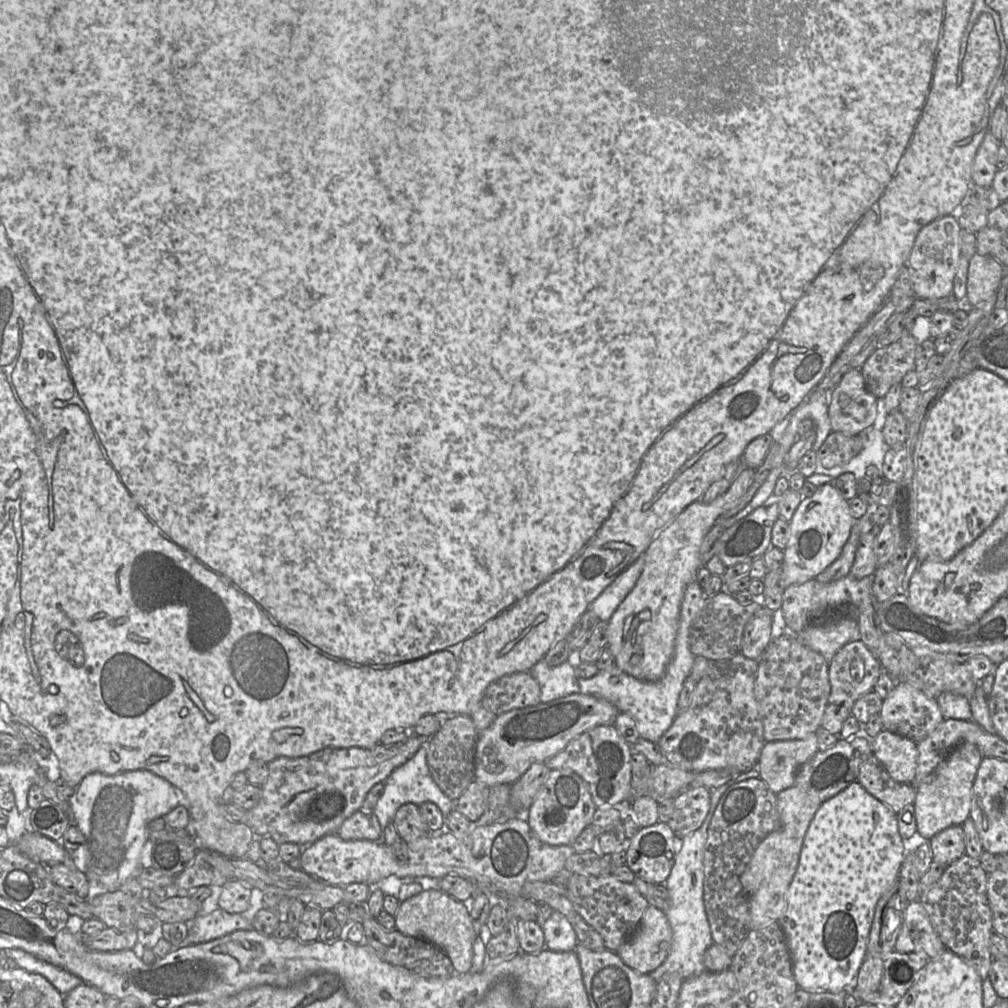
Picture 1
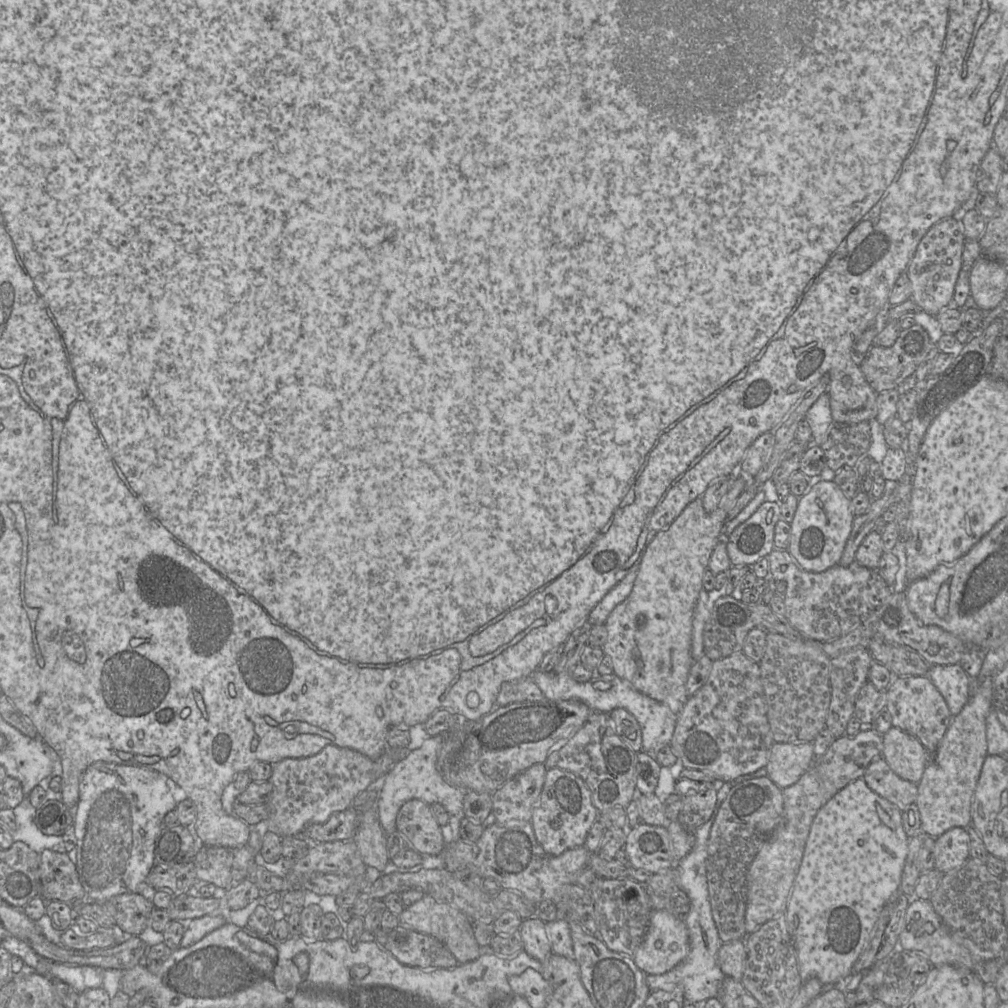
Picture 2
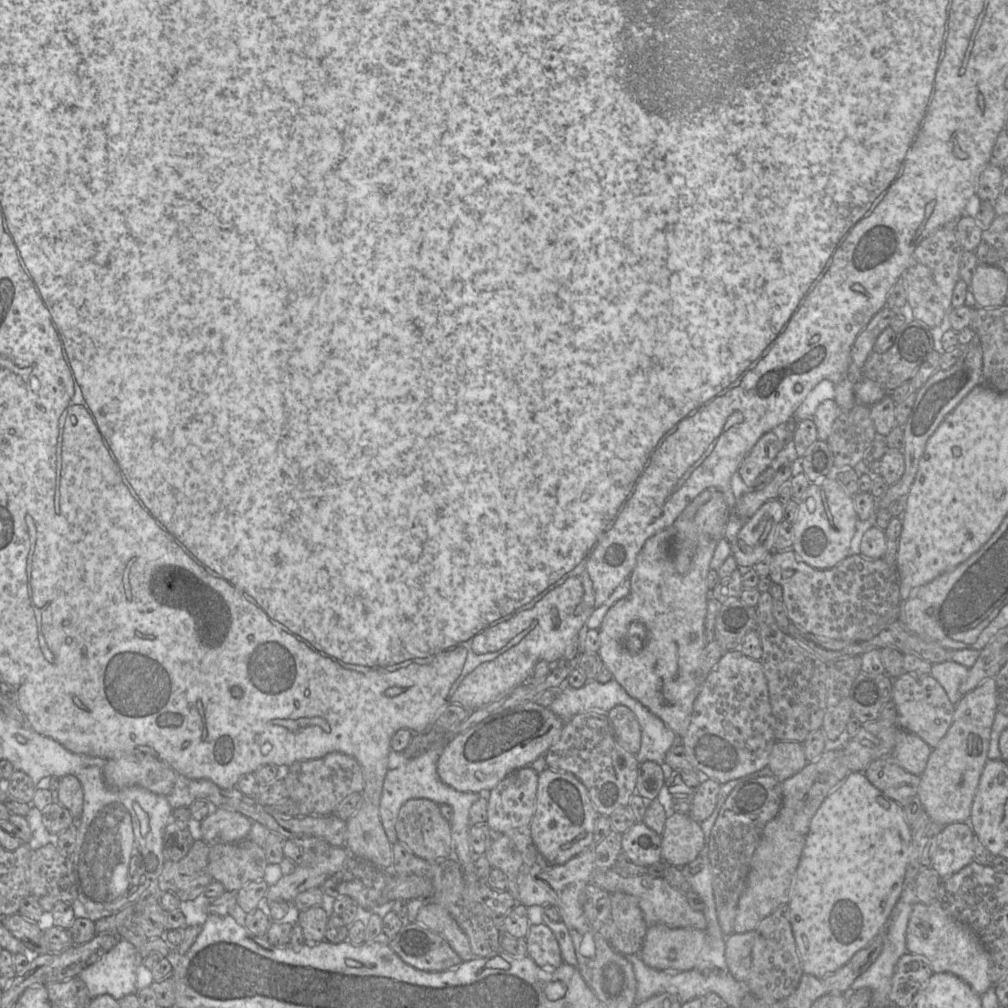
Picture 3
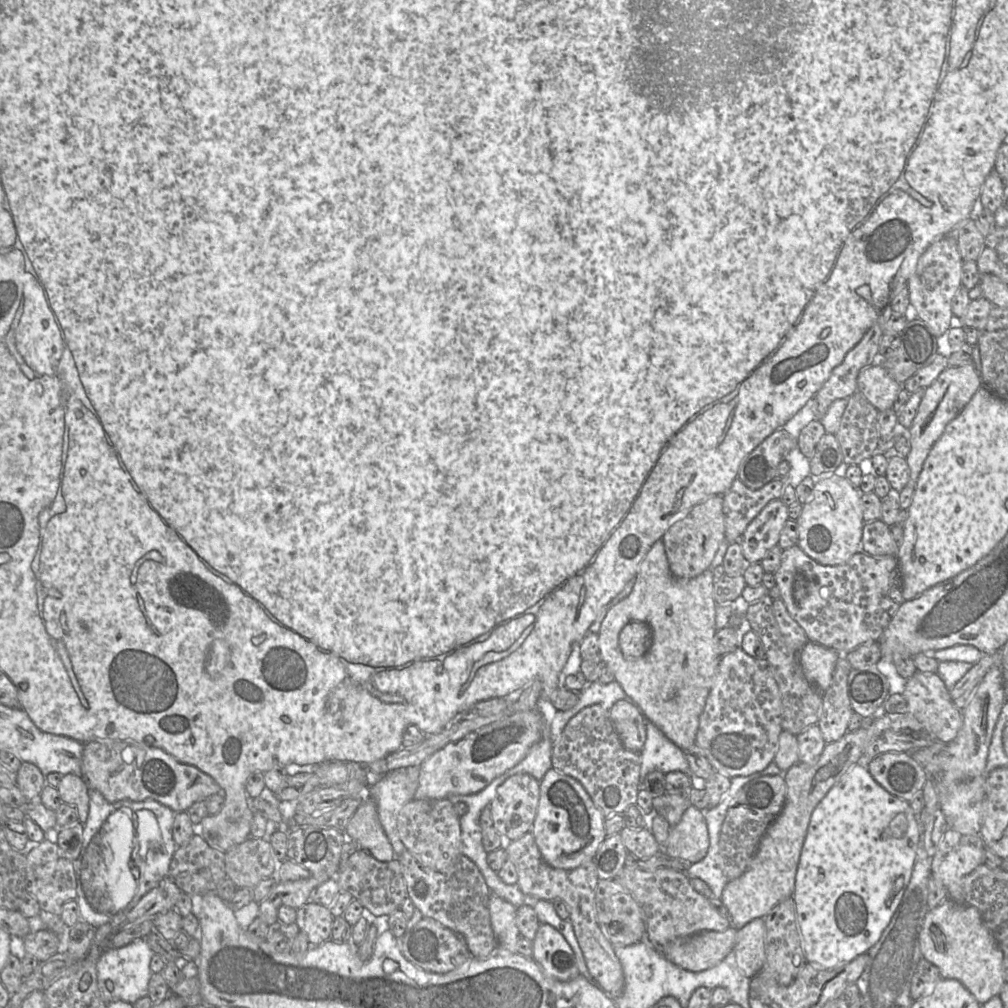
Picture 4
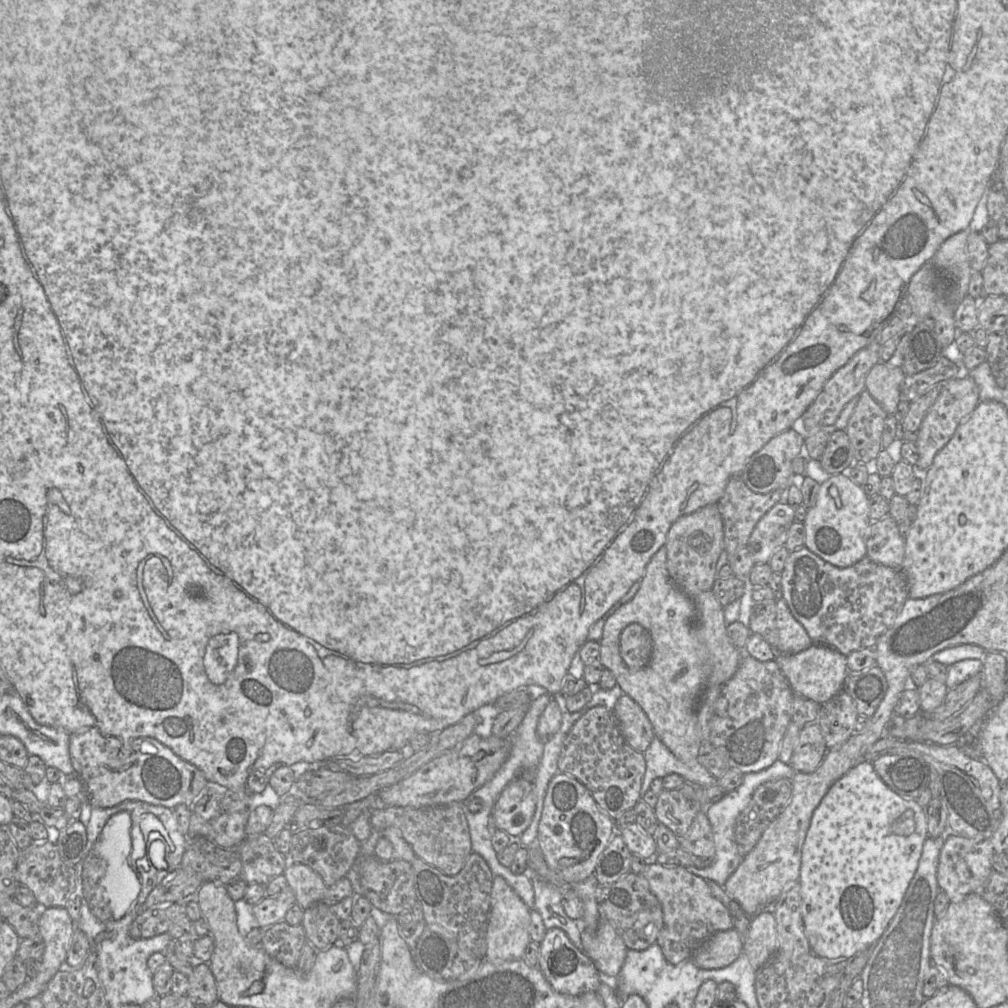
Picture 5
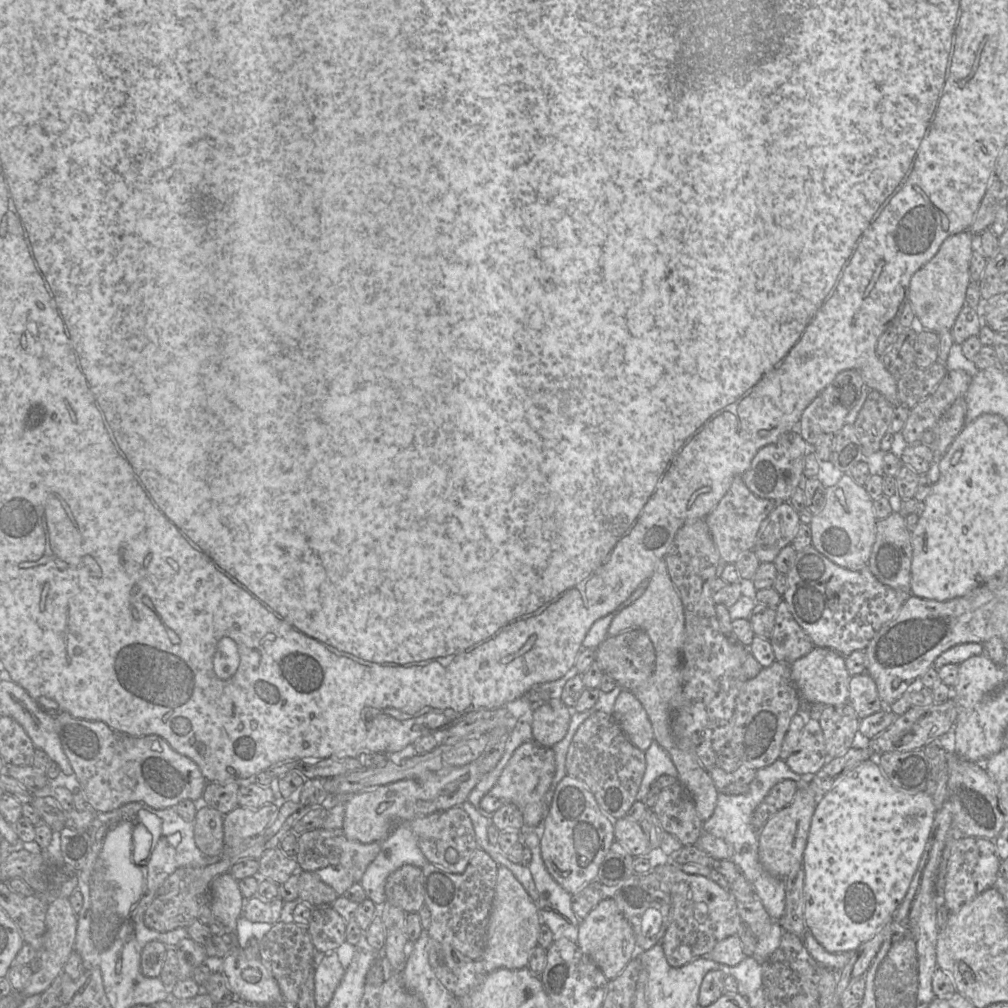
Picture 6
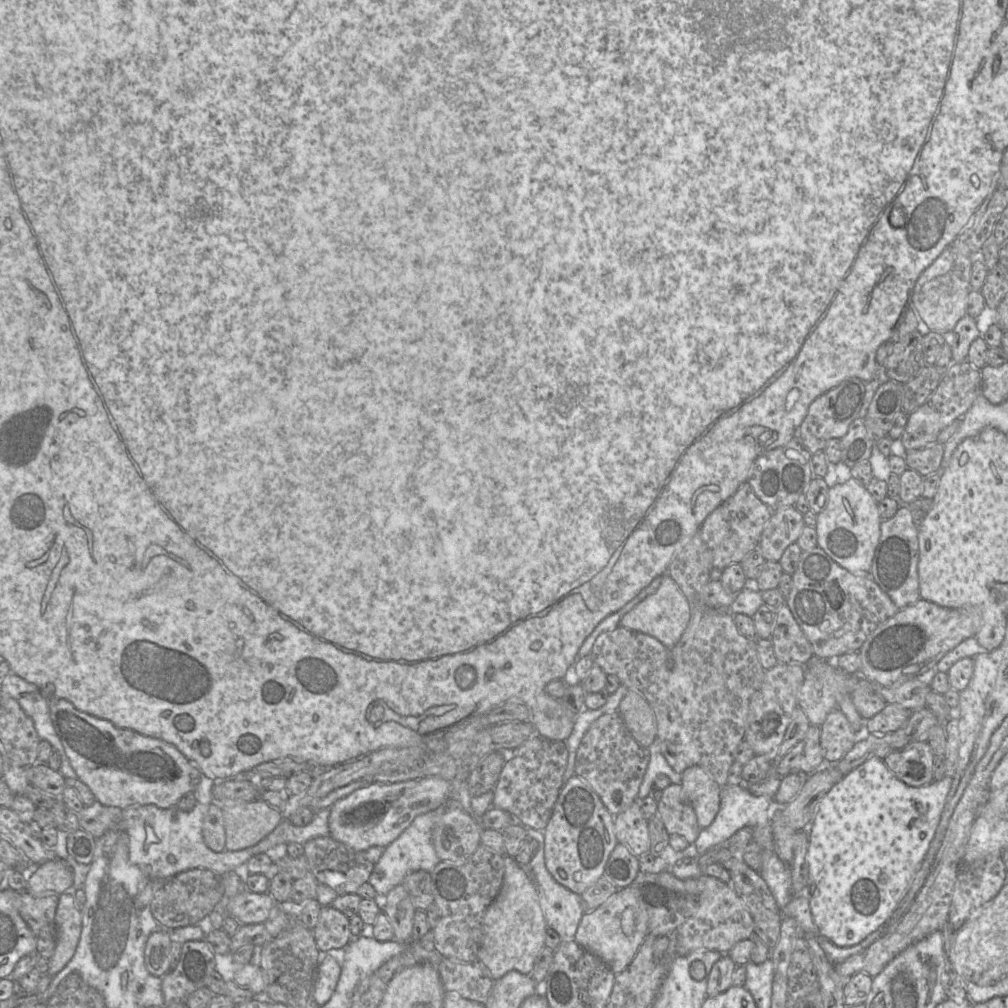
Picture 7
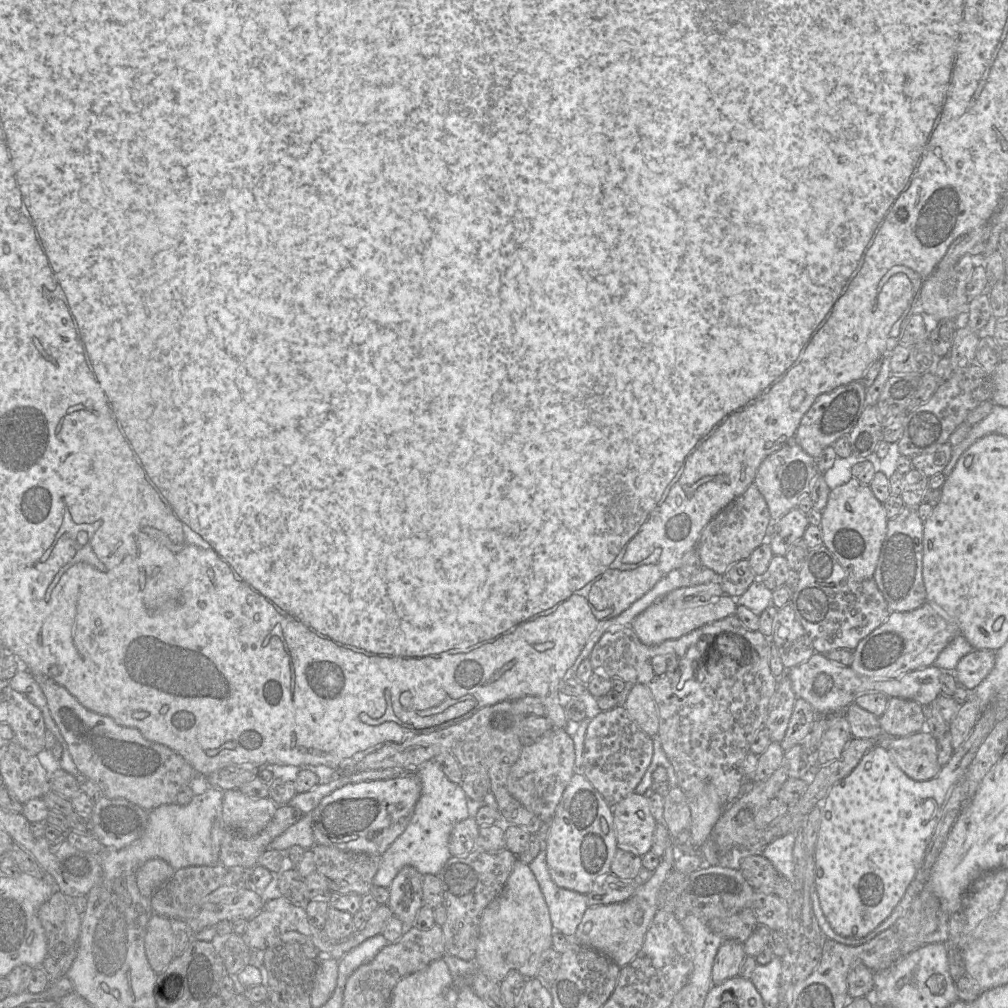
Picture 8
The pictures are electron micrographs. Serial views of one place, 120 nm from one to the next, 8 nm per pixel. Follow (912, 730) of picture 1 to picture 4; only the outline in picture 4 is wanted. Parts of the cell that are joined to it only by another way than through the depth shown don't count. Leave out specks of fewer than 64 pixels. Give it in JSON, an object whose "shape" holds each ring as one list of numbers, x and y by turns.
{"shape":[[916,672,907,679,903,692,910,714,912,714,925,729,936,739,949,743,955,739,963,724,962,710,958,709,937,673]]}

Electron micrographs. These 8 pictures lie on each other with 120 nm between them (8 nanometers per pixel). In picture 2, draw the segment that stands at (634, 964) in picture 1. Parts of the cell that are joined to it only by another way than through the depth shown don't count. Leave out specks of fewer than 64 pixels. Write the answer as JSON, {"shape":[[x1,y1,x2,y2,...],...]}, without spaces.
{"shape":[[652,910,646,935,632,958,646,975,660,975,680,965,689,954,689,932,683,917,671,910]]}

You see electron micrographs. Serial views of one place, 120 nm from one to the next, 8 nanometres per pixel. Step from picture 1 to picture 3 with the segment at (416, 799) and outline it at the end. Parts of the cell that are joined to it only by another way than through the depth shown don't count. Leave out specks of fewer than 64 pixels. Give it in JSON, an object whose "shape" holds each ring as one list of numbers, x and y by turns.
{"shape":[[438,741,431,748,429,748,426,752,419,755,418,757,415,757,412,759,404,758,404,762,401,763,397,768,388,770,385,780,384,780,382,795,380,799,381,822,386,832,386,835,389,839,389,842,391,844,394,844,398,842,398,836,396,832,397,817,398,817,400,808,405,802,407,802,410,799,424,798,424,799,429,799,438,805,442,805,442,804,450,805,453,808,453,812,454,812,454,816,451,821,452,849,455,851,455,854,458,857,458,863,461,866,461,869,463,871,464,879,466,882,476,882,478,880,486,880,486,879,479,879,478,876,476,875,474,863,477,860,478,856,480,855,475,854,473,852,472,847,469,842,469,828,471,826,470,818,469,818,469,811,470,811,472,804,478,800,481,794,474,793,474,792,457,791,454,788,442,782,441,779,439,778,439,775,437,773,437,762,447,742,448,741]]}

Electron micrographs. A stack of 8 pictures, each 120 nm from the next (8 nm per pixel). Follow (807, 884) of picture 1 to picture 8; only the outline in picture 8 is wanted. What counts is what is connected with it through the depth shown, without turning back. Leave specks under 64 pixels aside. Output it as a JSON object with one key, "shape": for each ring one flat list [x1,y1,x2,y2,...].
{"shape":[[987,707,981,712,977,722,971,730,967,739,961,746,954,750,953,755,947,764,945,764,940,772,932,779,924,781,916,781,909,778,893,761,884,744,878,742,871,748,859,761,852,772,836,783,828,792,821,803,820,826,818,830,817,840,814,849,815,860,815,888,818,893,822,911,829,922,831,928,839,935,849,938,861,938,873,931,880,923,882,923,894,910,896,905,902,899,909,884,914,879,917,871,922,867,924,855,929,844,930,838,936,828,936,825,942,815,944,804,948,798,949,791,958,780,964,778,968,766,972,762,979,746,982,744,987,735,992,731,996,724,996,710,994,707]]}

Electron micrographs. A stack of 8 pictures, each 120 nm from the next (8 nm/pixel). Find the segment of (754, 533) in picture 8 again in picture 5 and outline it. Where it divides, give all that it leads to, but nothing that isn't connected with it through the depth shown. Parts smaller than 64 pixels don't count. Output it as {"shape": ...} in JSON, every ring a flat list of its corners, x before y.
{"shape":[[733,476,718,501,718,508,724,526,724,550,732,555,739,548,747,546,750,535,758,521,778,502,785,499,786,490,774,490,760,494,753,492,741,476]]}

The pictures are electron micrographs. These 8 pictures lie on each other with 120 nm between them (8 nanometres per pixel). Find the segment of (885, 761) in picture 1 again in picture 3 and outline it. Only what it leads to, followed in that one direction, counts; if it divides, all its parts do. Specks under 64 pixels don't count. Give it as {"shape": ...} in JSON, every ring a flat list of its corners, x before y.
{"shape":[[899,729,896,734,895,747,889,756,893,756,907,772,921,776,932,750,918,735]]}

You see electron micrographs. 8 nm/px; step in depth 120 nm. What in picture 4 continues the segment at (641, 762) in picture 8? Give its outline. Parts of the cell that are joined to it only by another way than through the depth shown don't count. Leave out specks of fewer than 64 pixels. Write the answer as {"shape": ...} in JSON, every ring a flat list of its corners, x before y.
{"shape":[[598,704,585,707,568,721,559,739,552,743,551,763,553,769,578,780,605,816,623,814,630,805,636,804,640,790,640,753,623,746,609,711]]}

